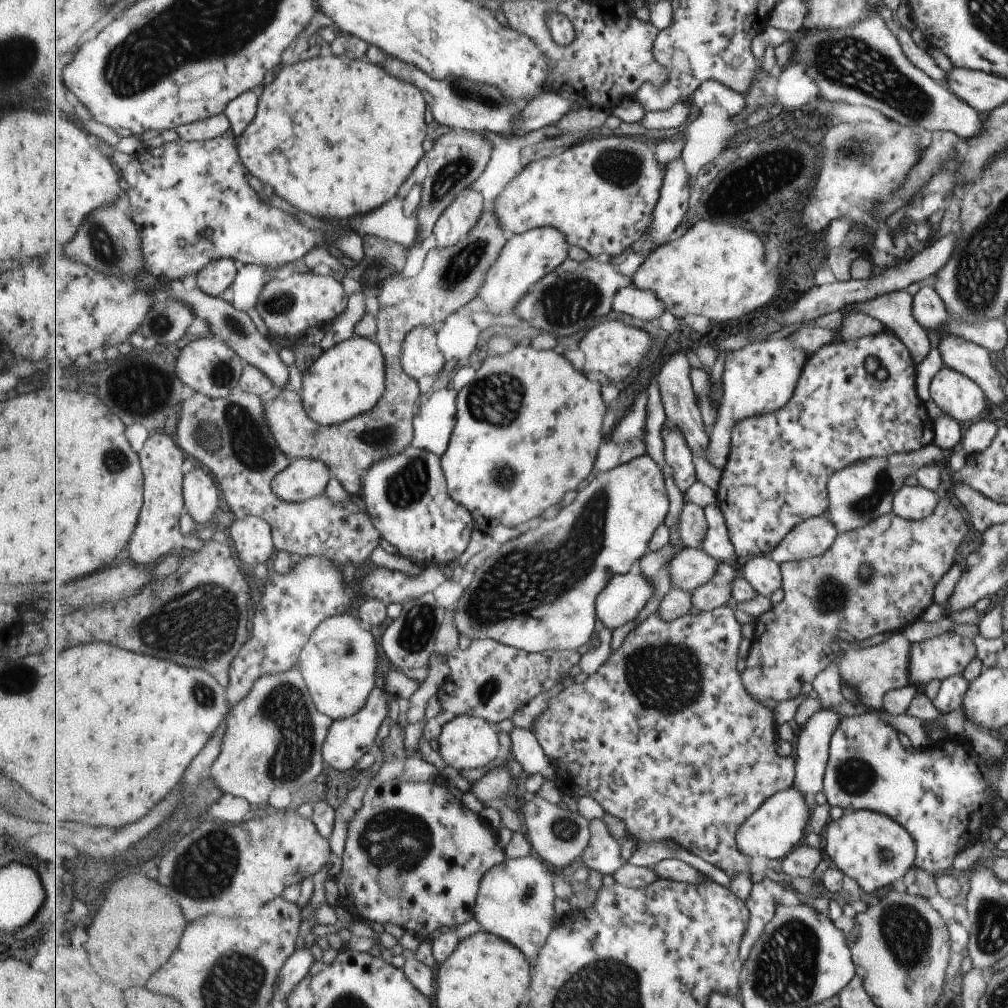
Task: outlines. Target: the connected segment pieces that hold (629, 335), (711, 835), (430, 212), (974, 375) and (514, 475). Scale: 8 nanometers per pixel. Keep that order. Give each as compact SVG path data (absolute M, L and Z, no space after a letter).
M616 320L604 321L593 327L579 342L579 349L583 352L585 364L583 370L587 372L601 372L608 380L623 382L633 370L639 368L639 364L647 356L651 355L653 338L647 330L635 326L627 326Z
M725 605L716 608L712 611L701 611L699 613L693 612L687 613L685 616L678 618L677 620L667 622L663 620L658 612L652 614L647 620L642 622L640 625L636 626L631 630L623 640L623 644L618 648L617 652L614 652L605 664L595 673L588 677L584 683L574 683L568 687L565 687L562 691L559 691L556 695L552 696L546 707L542 710L542 713L533 721L531 730L535 733L538 741L541 743L543 750L547 753L547 756L552 760L555 766L558 768L557 780L559 789L563 792L569 792L577 797L592 796L596 798L605 808L606 812L611 813L613 816L619 817L621 820L626 822L626 827L635 842L639 843L650 843L653 841L672 841L677 842L677 844L683 845L687 850L690 850L693 854L700 856L703 860L708 863L723 869L731 878L737 876L738 874L747 874L751 870L751 857L748 854L742 853L742 850L738 847L737 835L744 826L745 822L752 817L753 814L757 812L768 801L776 792L787 790L794 786L796 780L796 759L794 757L784 757L778 753L778 742L779 738L777 735L777 723L775 718L773 718L773 709L765 708L762 704L758 703L752 694L746 689L744 685L741 672L737 668L739 664L739 646L741 646L741 640L743 640L742 634L742 624L737 622L735 618L734 606Z
M463 129L460 131L451 130L437 138L425 159L428 173L421 184L421 201L416 216L417 232L410 248L419 244L422 245L422 249L428 251L438 246L434 228L439 217L446 208L453 204L459 194L469 188L485 172L489 158L491 158L491 150L493 150L493 146L487 138L483 138L479 133Z
M947 333L941 335L937 345L942 364L970 378L993 404L1004 402L999 377L989 361L989 352L973 341Z
M522 341L507 358L489 358L476 370L475 380L458 393L456 425L449 448L442 456L450 494L472 511L477 528L484 532L491 533L498 525L525 527L547 508L555 506L567 492L577 490L593 472L603 444L603 420L607 414L601 382L593 382L577 372L563 354L552 349L539 352Z

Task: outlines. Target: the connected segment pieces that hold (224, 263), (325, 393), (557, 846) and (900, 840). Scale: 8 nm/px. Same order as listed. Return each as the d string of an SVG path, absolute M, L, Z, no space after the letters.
M233 259L211 261L195 274L198 287L212 297L220 297L235 282L239 266Z
M353 337L323 351L303 372L302 401L308 415L323 426L340 425L375 408L387 385L386 356L375 340Z
M537 795L520 807L520 814L522 815L524 834L531 844L531 849L553 869L565 868L565 866L573 864L577 858L585 855L591 838L591 821L579 811L572 812L559 806L558 803L553 804Z
M865 809L843 812L837 820L831 820L825 826L824 850L825 857L830 860L831 865L853 878L867 893L873 893L878 888L883 888L883 886L902 878L905 872L912 868L915 860L915 845L909 833L886 814Z

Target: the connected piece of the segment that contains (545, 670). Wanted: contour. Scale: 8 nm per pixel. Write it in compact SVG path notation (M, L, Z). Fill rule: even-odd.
M477 639L464 650L456 648L447 652L446 664L449 666L450 675L438 689L437 695L442 702L442 711L433 720L425 722L423 737L429 741L439 740L444 726L461 715L471 715L487 720L496 725L497 722L509 720L519 708L529 704L537 694L551 690L559 684L569 669L579 665L582 661L582 651L545 651L544 653L528 653L527 651L504 645L493 639Z

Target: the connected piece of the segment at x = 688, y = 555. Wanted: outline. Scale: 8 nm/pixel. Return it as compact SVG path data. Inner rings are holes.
M687 547L668 564L668 574L675 587L692 592L711 582L719 565L703 550Z

